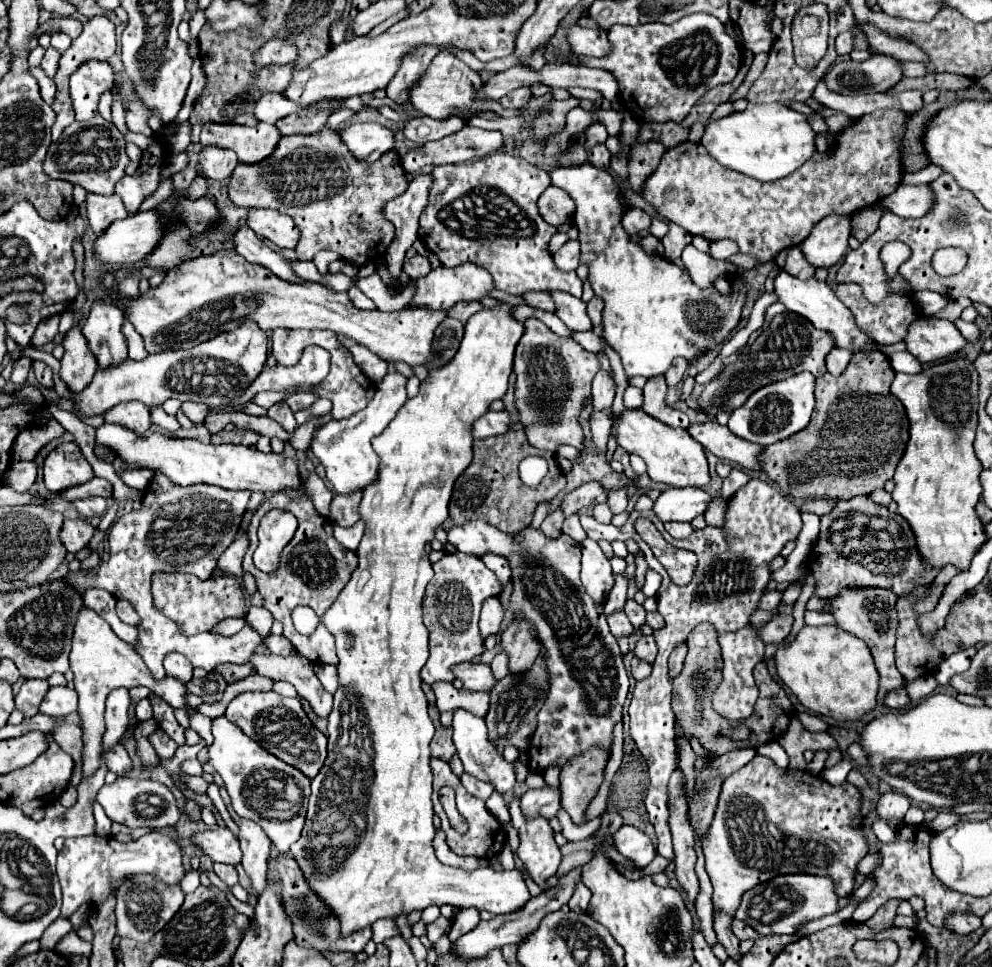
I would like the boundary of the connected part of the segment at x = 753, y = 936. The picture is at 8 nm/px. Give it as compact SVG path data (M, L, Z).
M733 920L733 934L739 940L757 940L757 932L753 932L753 928L749 928L747 924L743 924L741 920Z

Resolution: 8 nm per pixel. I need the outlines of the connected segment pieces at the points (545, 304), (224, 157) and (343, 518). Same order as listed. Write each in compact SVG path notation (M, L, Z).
M529 292L529 294L525 294L525 300L533 308L539 308L539 310L545 310L545 312L555 312L555 302L553 302L553 298L549 294Z
M205 146L201 152L201 174L211 180L227 180L237 164L239 160L233 150Z
M353 492L351 496L337 494L331 502L331 522L339 524L343 528L353 526L361 520L359 516L359 504L361 504L361 492Z

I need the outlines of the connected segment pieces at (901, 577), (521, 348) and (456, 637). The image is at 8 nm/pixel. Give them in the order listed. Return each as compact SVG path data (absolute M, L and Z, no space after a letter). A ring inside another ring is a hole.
M857 496L847 502L839 500L829 514L821 516L821 536L813 552L815 552L815 560L811 554L809 568L815 576L815 584L817 584L815 596L819 598L837 596L845 588L889 588L897 596L909 596L917 584L929 586L937 576L937 570L927 568L923 558L919 556L915 548L915 536L907 520L899 514L891 514L885 506L875 504L867 496ZM865 560L871 560L871 568L865 564Z
M529 318L525 320L525 334L521 336L517 350L515 350L515 406L519 412L519 422L525 426L525 436L529 444L533 444L539 450L557 452L561 444L575 446L579 452L583 452L585 434L579 426L579 414L583 412L587 400L591 398L591 380L601 370L599 358L587 350L583 350L573 338L559 338L555 336L541 320Z
M463 552L445 554L439 562L433 564L435 576L427 584L423 600L423 618L429 630L429 648L431 656L421 670L421 678L427 684L433 682L453 682L453 666L461 662L471 662L473 656L483 654L485 646L479 636L479 612L481 604L489 596L497 596L503 588L497 576L483 564L479 556L469 556Z

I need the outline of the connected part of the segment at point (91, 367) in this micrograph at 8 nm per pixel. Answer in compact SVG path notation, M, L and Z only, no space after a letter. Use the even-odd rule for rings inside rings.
M73 328L69 334L65 334L63 348L65 348L65 354L61 358L59 376L65 382L65 386L73 394L77 394L91 384L97 372L97 362L93 360L87 348L87 340L81 334L81 328Z

